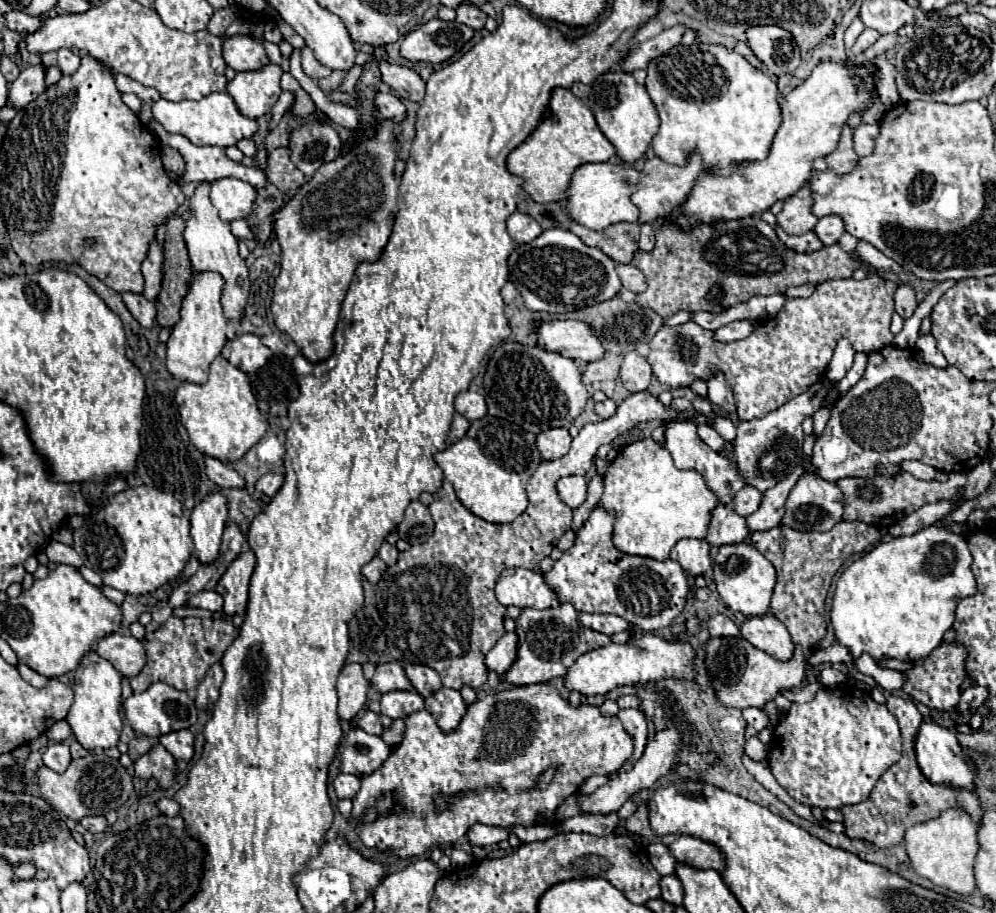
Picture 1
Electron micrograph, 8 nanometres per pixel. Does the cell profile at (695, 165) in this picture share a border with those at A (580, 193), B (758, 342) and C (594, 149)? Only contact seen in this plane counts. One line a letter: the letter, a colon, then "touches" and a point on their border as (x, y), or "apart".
A: touches (633, 193)
B: apart
C: apart

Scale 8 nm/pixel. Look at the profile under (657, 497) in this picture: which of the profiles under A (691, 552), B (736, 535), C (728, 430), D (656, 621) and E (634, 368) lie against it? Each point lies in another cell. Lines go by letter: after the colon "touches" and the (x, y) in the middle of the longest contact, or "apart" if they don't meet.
A: touches (681, 539)
B: touches (710, 519)
C: apart
D: touches (620, 549)
E: apart

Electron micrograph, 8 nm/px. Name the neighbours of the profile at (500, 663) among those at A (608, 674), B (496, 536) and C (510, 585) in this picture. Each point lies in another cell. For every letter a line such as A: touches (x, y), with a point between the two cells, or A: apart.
A: apart
B: touches (488, 651)
C: apart

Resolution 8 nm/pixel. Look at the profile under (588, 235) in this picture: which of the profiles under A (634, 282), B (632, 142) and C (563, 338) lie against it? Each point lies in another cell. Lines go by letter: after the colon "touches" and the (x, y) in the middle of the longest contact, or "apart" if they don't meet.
A: touches (623, 263)
B: apart
C: apart

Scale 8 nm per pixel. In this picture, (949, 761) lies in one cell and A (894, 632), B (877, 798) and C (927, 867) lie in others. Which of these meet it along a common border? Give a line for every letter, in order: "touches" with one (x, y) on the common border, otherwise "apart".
A: apart
B: touches (924, 774)
C: touches (968, 813)

